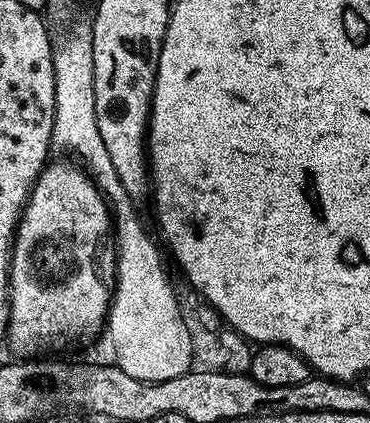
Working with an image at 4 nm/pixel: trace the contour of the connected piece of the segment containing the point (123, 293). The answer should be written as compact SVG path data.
M74 20L63 32L55 31L52 47L56 106L51 145L57 151L59 148L60 151L67 152L70 155L67 157L80 161L86 175L102 191L110 206L112 243L116 249L108 313L110 344L114 347L113 363L124 370L124 374L132 374L132 378L144 382L164 382L168 378L180 378L190 371L192 343L180 316L175 285L170 285L166 268L162 265L163 251L155 237L146 233L146 228L138 217L139 207L128 190L124 190L120 174L116 174L116 166L112 166L112 158L108 158L108 149L104 147L100 130L96 127L91 21Z

